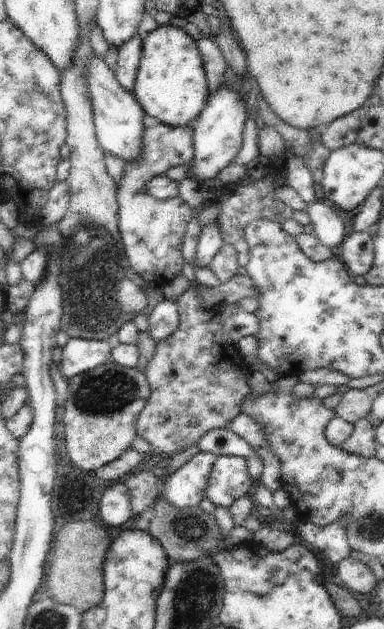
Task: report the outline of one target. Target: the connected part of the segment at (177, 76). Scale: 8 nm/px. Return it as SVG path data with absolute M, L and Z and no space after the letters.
M159 26L145 39L135 94L148 115L163 123L186 126L199 119L212 95L200 43L181 27Z

